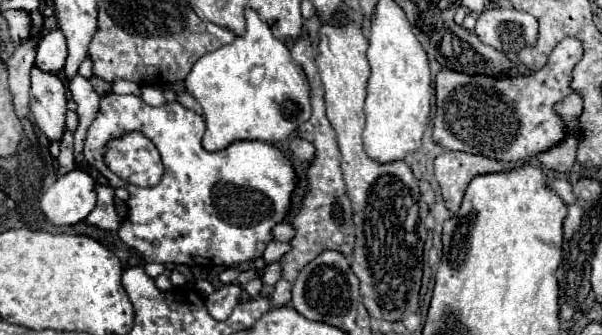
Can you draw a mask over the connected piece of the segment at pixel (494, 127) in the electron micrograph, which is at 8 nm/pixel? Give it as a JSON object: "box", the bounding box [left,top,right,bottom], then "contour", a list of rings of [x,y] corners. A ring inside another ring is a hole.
{"box":[435,37,581,163],"contour":[[[565,37],[551,51],[547,65],[531,75],[511,71],[499,77],[491,77],[441,69],[435,77],[435,143],[439,143],[443,149],[511,163],[529,161],[531,157],[563,143],[569,135],[575,135],[575,131],[571,131],[555,111],[555,103],[571,95],[573,69],[581,57],[581,41],[575,37]]]}

